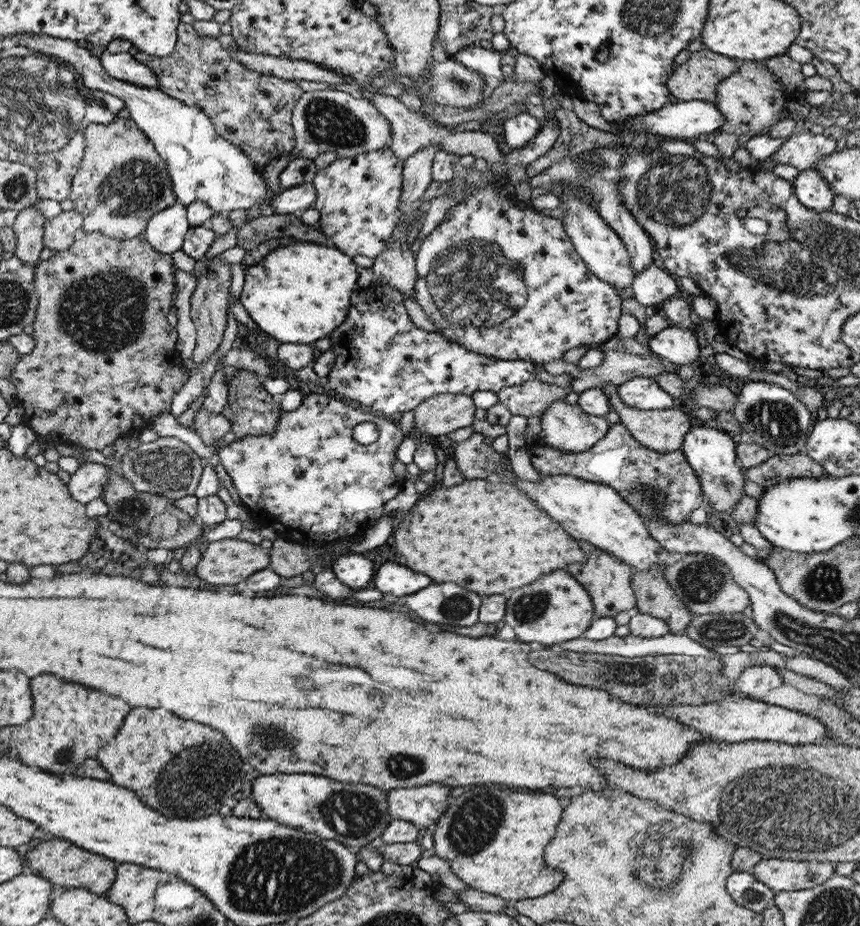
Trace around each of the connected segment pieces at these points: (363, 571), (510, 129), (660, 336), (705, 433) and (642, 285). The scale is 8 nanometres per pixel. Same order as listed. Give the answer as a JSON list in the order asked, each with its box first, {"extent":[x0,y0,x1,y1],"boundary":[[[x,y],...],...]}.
[{"extent":[330,553,375,589],"boundary":[[[362,553],[340,554],[334,556],[330,563],[332,575],[341,584],[353,589],[363,589],[372,580],[375,568],[371,560]]]},{"extent":[503,113,540,150],"boundary":[[[519,113],[503,121],[503,142],[510,149],[519,150],[538,133],[540,122],[528,113]]]},{"extent":[647,326,700,366],"boundary":[[[675,326],[655,332],[647,341],[653,354],[678,366],[692,363],[698,357],[700,343],[689,329]]]},{"extent":[680,421,743,515],"boundary":[[[691,421],[690,428],[683,436],[680,444],[680,451],[685,460],[693,469],[694,475],[698,478],[702,495],[708,500],[708,504],[715,512],[725,512],[730,515],[736,502],[740,499],[743,492],[743,475],[739,471],[734,446],[736,438],[726,434],[713,424],[698,424]]]},{"extent":[628,263,678,306],"boundary":[[[649,263],[644,271],[634,276],[628,294],[641,306],[653,306],[678,295],[677,282],[661,266]]]}]

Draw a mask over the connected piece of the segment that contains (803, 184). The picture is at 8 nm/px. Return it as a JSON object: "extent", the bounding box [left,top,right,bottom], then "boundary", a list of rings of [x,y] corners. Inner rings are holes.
{"extent":[791,170,834,214],"boundary":[[[813,170],[799,172],[791,184],[794,195],[803,208],[809,208],[817,214],[831,210],[834,194],[827,188],[825,180],[817,172]]]}

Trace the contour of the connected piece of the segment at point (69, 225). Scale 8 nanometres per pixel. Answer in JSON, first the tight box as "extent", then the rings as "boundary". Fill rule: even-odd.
{"extent":[42,210,82,252],"boundary":[[[71,210],[45,220],[42,228],[42,245],[54,252],[65,250],[72,245],[74,234],[81,229],[82,217]]]}

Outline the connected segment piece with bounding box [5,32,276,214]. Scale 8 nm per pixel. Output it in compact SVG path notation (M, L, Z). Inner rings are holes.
M10 34L5 36L12 39L16 46L30 48L31 51L37 51L39 54L50 55L51 58L69 63L80 76L82 86L89 88L90 91L101 91L116 96L124 104L129 112L129 118L137 125L137 128L143 132L149 143L153 145L155 152L167 174L169 174L169 182L171 183L171 190L176 198L176 203L183 207L195 203L195 200L200 200L213 213L227 214L233 210L249 210L253 206L261 205L262 213L268 213L269 203L274 199L276 193L271 192L261 176L260 171L256 170L245 153L237 149L237 146L229 145L223 141L209 122L208 115L201 112L200 108L192 104L185 104L172 96L161 92L158 88L141 88L136 84L129 84L128 82L115 80L106 74L105 69L101 66L100 60L91 55L88 47L79 47L75 41L61 40L60 38L51 38L50 36L43 36L42 34Z

